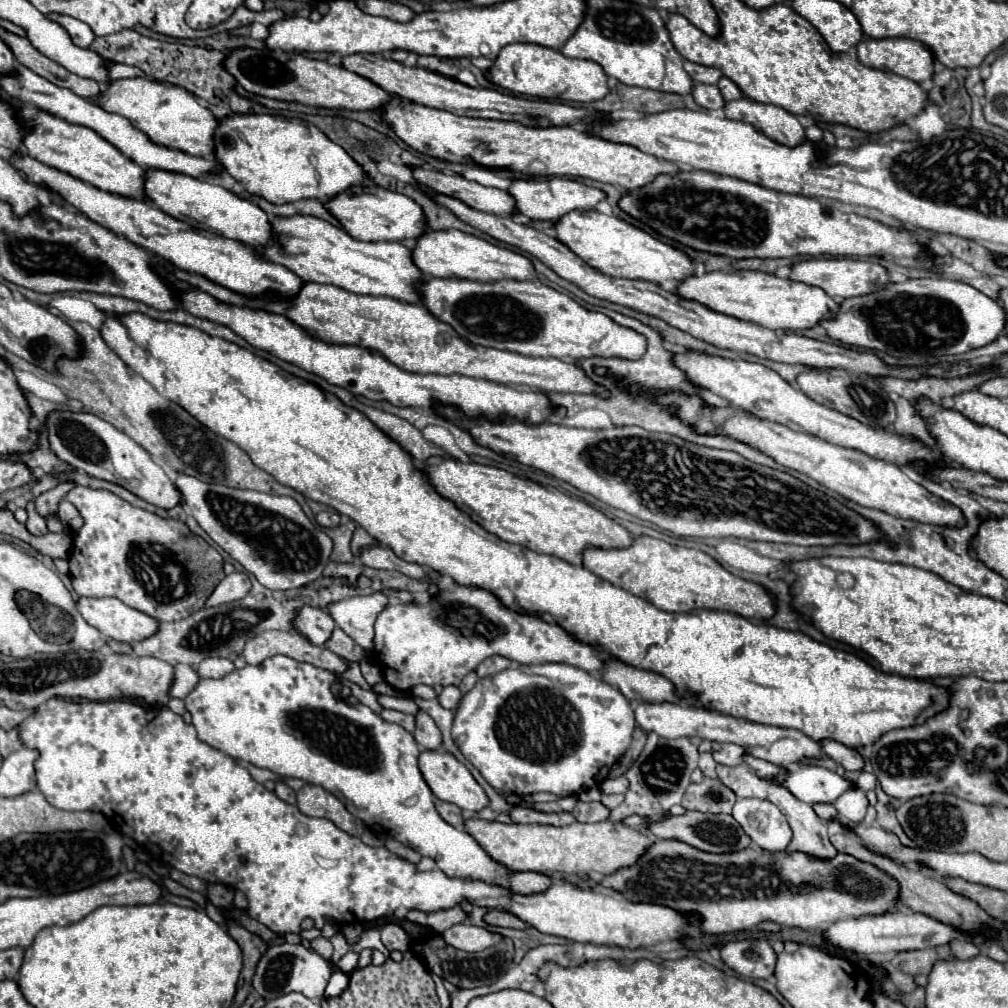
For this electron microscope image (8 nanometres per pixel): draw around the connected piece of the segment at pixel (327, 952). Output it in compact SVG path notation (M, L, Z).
M318 937L318 939L314 939L312 943L312 949L318 953L318 955L322 955L324 959L332 959L332 953L334 953L334 949L332 949L332 943L328 941L328 939L324 939L324 937Z

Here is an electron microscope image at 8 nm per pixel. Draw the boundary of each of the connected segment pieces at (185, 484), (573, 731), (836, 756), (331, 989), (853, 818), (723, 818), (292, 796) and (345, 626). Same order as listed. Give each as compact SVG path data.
M178 473L174 481L176 489L182 495L184 509L198 521L198 525L224 549L228 551L236 561L240 561L246 571L254 573L256 579L268 587L268 589L296 589L306 583L312 583L322 575L324 567L330 561L332 553L332 539L316 527L302 511L302 507L292 497L280 497L280 495L268 495L260 491L244 491L244 489L232 489L218 483L204 483L192 475Z
M542 663L510 667L478 679L454 713L452 737L462 755L496 791L516 795L548 791L566 797L600 787L608 779L612 765L630 747L634 727L634 711L616 687L574 665Z
M822 739L822 741L818 741L818 745L822 747L822 751L830 759L838 761L846 771L862 771L864 769L864 759L860 757L858 751L842 745L842 743L834 741L834 739Z
M332 971L332 977L326 985L324 997L338 997L348 987L348 975L342 971Z
M854 787L854 789L846 791L842 797L838 797L834 801L834 807L836 807L842 821L862 823L864 815L866 815L866 809L868 809L868 799L866 799L862 789Z
M686 811L684 815L670 817L666 821L656 821L650 825L650 833L656 839L672 839L672 837L682 839L684 843L690 843L692 847L710 853L734 853L752 845L752 839L744 833L740 823L732 815L714 815L714 813L700 813L700 811Z
M276 783L276 791L274 791L282 801L286 801L286 803L290 803L290 805L294 805L296 803L296 793L286 785L286 783Z
M372 593L366 597L348 597L338 603L330 603L326 611L348 637L352 637L366 653L370 653L370 639L374 639L374 621L386 605L388 599L384 593Z

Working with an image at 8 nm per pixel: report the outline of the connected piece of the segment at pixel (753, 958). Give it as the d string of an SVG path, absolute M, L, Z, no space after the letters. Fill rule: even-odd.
M766 939L730 941L720 949L722 961L736 973L752 979L768 979L774 973L776 953Z

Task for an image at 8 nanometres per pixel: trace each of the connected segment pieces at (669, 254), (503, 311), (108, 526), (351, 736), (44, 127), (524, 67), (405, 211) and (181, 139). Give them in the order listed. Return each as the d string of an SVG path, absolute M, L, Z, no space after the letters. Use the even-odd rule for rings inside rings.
M572 211L556 223L558 239L566 243L582 261L602 271L604 275L646 279L652 283L664 283L668 279L686 279L694 275L694 261L678 247L672 247L648 231L638 229L624 219L604 215L600 211Z
M430 279L418 285L422 303L438 315L444 323L450 323L458 335L470 343L484 347L506 349L520 355L534 357L556 357L556 359L586 359L586 357L620 357L620 359L640 359L646 353L646 337L618 325L610 317L598 311L584 309L570 295L546 287L542 281L518 283L514 279L504 279L502 283L478 283L470 279Z
M74 487L66 499L78 509L84 525L72 537L72 551L68 557L68 575L72 587L80 597L118 597L126 605L154 617L156 621L178 621L202 609L214 587L224 579L224 559L202 537L194 535L188 525L178 519L164 519L156 513L130 505L106 489ZM198 569L208 569L208 579Z
M274 655L258 665L234 669L222 679L200 679L196 689L184 701L186 709L192 713L198 739L210 743L210 747L226 751L226 755L242 763L252 763L282 777L298 777L324 787L342 799L346 809L362 819L376 835L396 839L424 857L432 857L438 869L446 871L446 875L458 875L460 879L490 879L490 883L510 883L514 891L542 891L542 887L550 887L552 881L542 873L512 873L500 863L494 863L494 859L490 859L464 829L446 823L438 815L434 795L418 769L420 749L414 735L404 727L384 721L362 703L348 705L346 701L336 699L330 691L334 679L336 677L330 675L330 671L322 671L310 663L300 663L286 655Z
M18 103L18 107L22 107L22 115L34 115L34 131L30 131L30 135L26 135L24 139L30 157L48 167L64 171L84 183L90 183L96 189L130 199L140 201L146 199L144 193L146 171L134 161L130 161L126 155L122 155L112 143L108 143L88 127L62 123L62 119L54 119L54 115L42 115L42 111L34 111L34 107L26 107L22 103Z
M512 43L500 51L500 57L494 63L494 69L488 73L488 79L512 93L554 99L554 101L574 101L590 103L604 99L608 95L608 83L604 69L586 59L568 59L556 49L548 49L532 43Z
M354 187L354 191L346 191L346 195L338 195L338 199L326 201L326 209L342 223L342 227L354 239L360 241L418 239L428 231L424 211L414 199L400 193L392 193L382 187L378 187L378 191L370 191L368 187Z
M120 79L114 81L102 95L96 99L106 111L118 113L140 131L146 131L154 143L162 143L164 147L174 147L178 151L186 151L190 155L208 157L214 155L214 131L218 127L218 119L206 107L202 107L196 97L176 85L164 85L144 79Z

